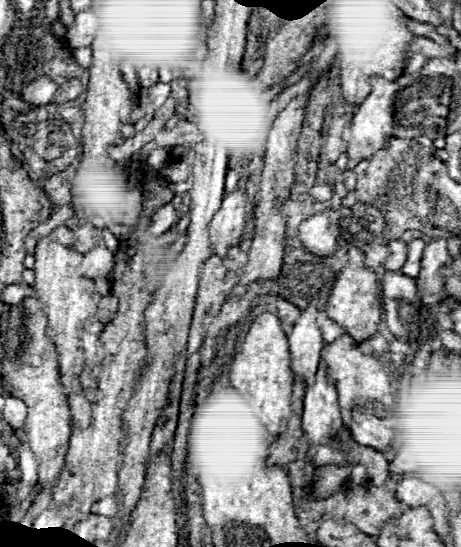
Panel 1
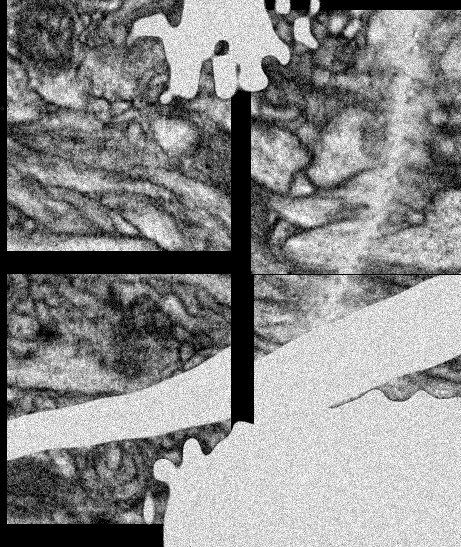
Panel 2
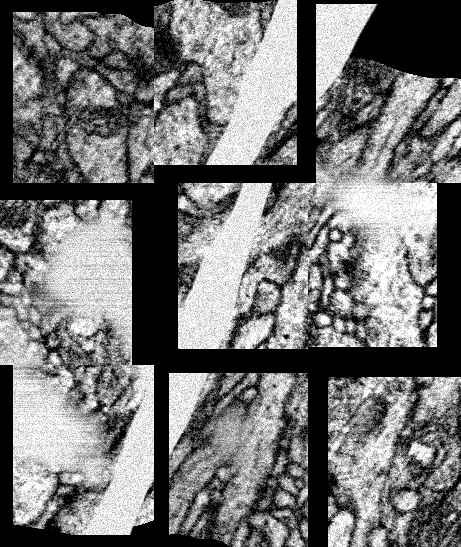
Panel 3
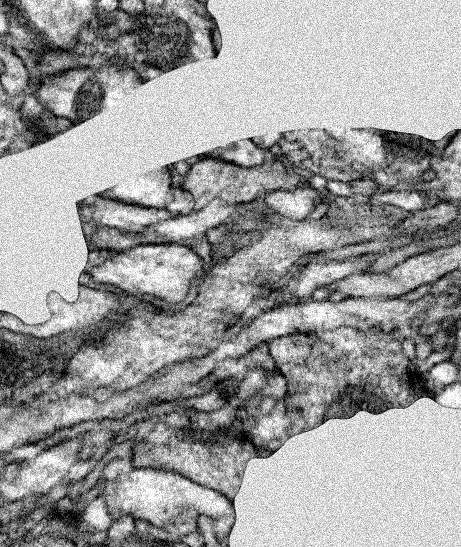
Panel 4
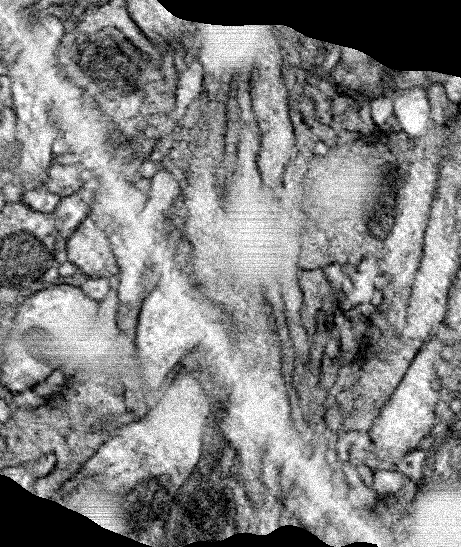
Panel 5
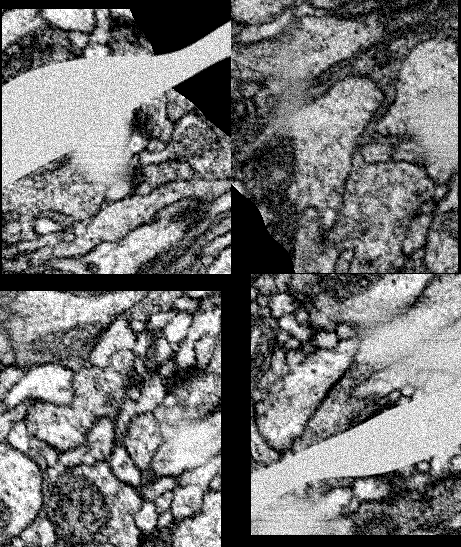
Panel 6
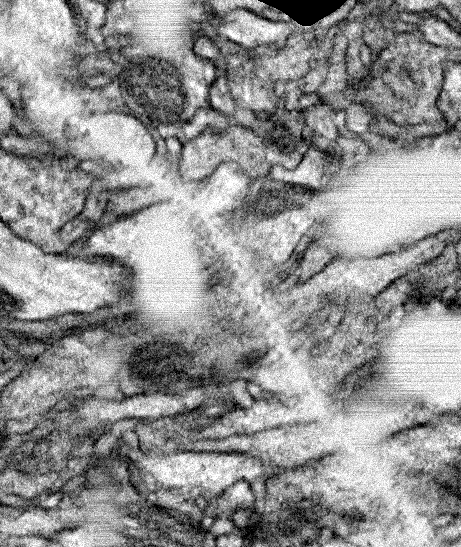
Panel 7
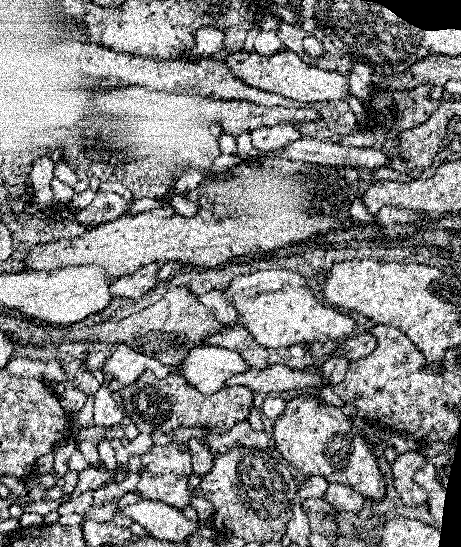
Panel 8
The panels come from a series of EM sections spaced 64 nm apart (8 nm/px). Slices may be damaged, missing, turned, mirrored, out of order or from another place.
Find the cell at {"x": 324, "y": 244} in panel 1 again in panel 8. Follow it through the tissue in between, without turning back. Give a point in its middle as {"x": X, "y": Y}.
{"x": 126, "y": 364}

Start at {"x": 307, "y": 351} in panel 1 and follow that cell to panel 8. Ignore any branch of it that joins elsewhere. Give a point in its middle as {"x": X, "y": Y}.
{"x": 208, "y": 367}

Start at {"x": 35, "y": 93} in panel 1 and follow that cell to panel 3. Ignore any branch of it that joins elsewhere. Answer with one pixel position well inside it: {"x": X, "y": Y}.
{"x": 404, "y": 500}

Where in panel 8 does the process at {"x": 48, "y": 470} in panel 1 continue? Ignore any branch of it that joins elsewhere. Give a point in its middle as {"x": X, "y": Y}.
{"x": 283, "y": 72}

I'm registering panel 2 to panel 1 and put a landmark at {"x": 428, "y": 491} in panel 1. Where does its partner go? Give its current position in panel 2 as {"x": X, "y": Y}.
{"x": 454, "y": 46}

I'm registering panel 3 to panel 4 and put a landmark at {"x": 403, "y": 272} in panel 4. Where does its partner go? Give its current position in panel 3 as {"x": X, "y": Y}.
{"x": 208, "y": 449}

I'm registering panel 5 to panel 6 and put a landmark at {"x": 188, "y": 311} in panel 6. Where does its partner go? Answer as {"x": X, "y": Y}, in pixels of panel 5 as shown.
{"x": 167, "y": 108}

